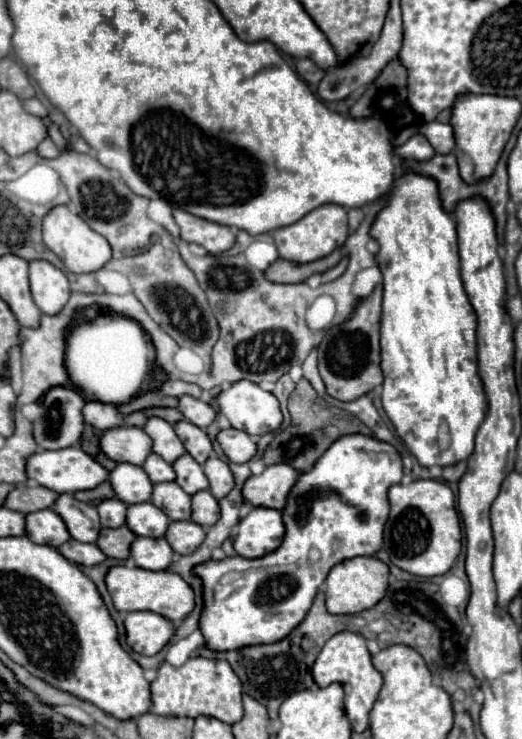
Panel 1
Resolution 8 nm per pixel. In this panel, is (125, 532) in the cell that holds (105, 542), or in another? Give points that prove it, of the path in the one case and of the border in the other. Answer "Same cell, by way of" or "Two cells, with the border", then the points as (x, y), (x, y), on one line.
Same cell, by way of (115, 539)

